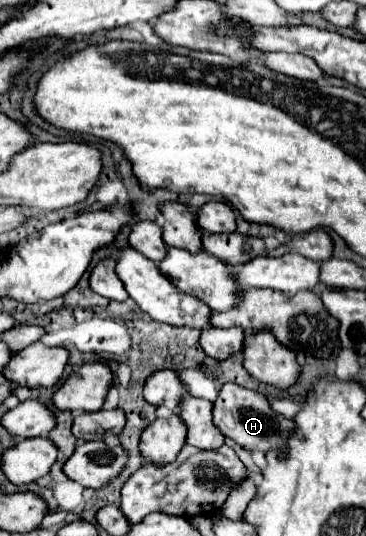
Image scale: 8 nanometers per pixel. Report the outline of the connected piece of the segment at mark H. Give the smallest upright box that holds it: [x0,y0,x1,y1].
[213,383,291,453]

